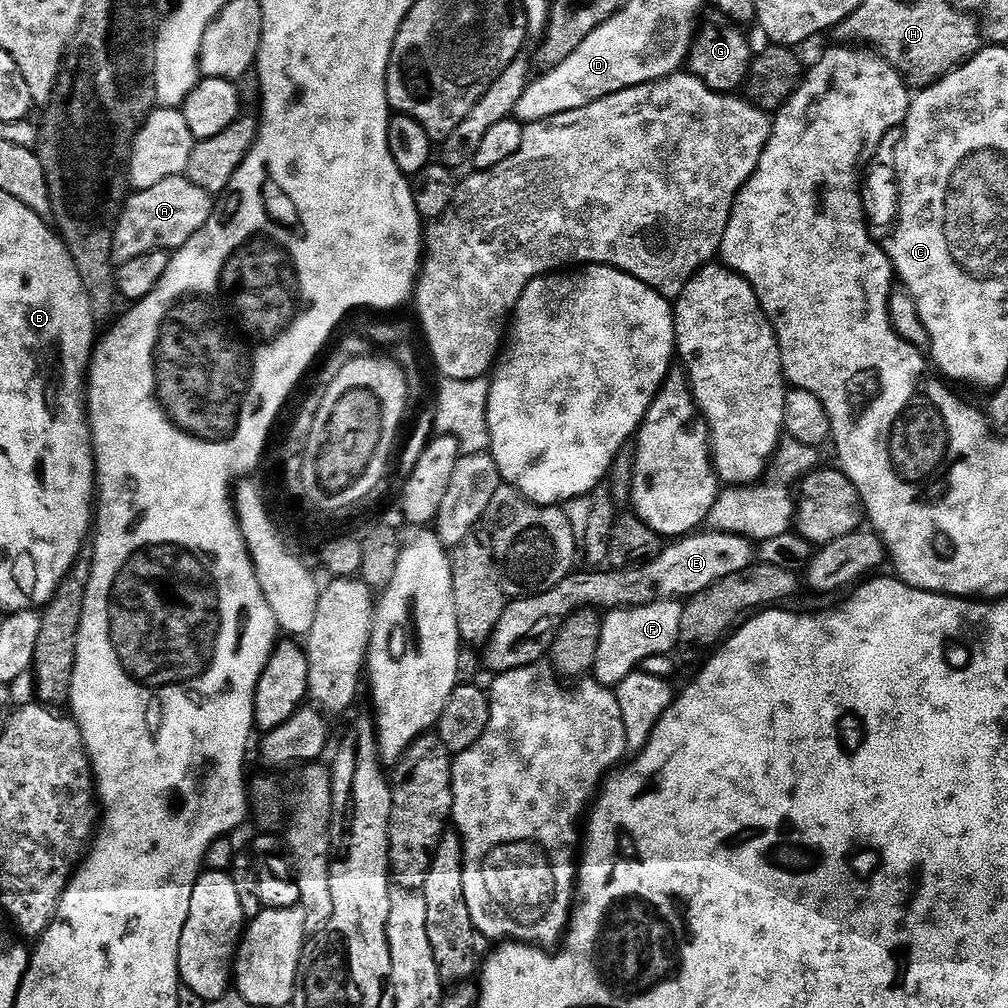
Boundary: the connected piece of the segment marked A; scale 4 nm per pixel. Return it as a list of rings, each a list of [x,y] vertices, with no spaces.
[[[187,175],[166,178],[166,182],[158,182],[158,186],[150,186],[150,190],[133,191],[124,201],[124,208],[112,229],[112,263],[119,266],[130,262],[130,258],[138,258],[141,254],[150,254],[154,249],[171,253],[180,248],[212,216],[214,198],[202,186],[194,186]]]

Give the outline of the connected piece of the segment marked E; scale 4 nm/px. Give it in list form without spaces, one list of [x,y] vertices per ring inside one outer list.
[[[697,530],[669,543],[658,558],[639,566],[619,570],[574,570],[558,586],[536,596],[521,595],[513,602],[505,603],[502,618],[494,628],[494,634],[483,645],[483,667],[492,673],[518,670],[522,666],[541,663],[551,653],[554,638],[562,626],[582,608],[611,610],[613,608],[637,608],[663,600],[687,601],[702,590],[752,567],[758,552],[753,541],[738,534],[726,534],[711,530]]]

